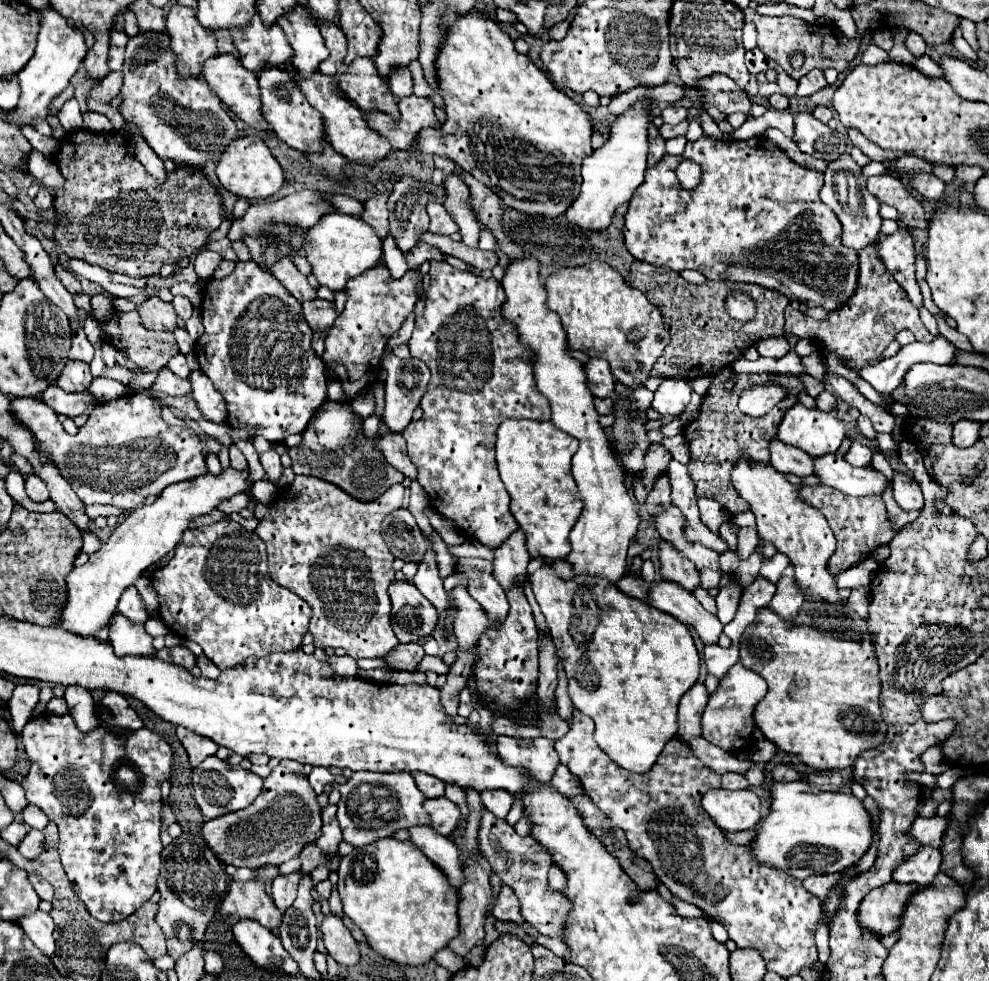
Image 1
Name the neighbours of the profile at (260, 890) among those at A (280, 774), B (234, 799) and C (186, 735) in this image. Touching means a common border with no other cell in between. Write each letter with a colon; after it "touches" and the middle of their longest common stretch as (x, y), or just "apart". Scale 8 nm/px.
A: touches (267, 865)
B: apart
C: apart

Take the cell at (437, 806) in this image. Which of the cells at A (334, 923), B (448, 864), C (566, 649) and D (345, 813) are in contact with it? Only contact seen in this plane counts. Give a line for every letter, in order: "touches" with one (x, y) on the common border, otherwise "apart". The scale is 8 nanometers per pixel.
A: apart
B: touches (438, 832)
C: apart
D: touches (426, 812)

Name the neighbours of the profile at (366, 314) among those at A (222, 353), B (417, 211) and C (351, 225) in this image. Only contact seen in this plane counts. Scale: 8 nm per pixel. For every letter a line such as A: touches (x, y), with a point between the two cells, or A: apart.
A: touches (323, 362)
B: apart
C: touches (361, 273)

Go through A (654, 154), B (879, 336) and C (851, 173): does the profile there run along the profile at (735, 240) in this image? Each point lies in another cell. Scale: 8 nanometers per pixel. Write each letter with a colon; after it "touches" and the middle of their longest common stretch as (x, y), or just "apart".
A: touches (657, 161)
B: touches (855, 285)
C: touches (836, 216)

